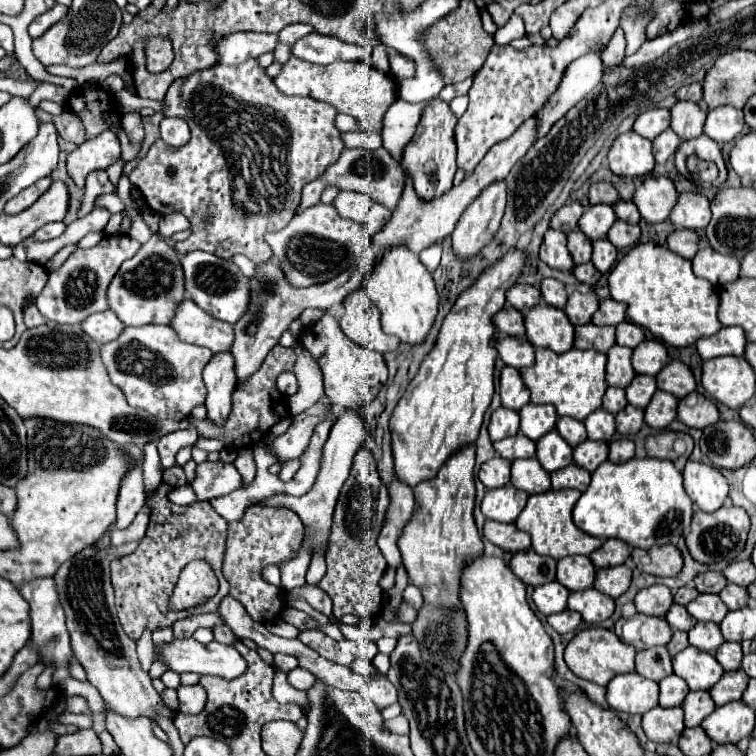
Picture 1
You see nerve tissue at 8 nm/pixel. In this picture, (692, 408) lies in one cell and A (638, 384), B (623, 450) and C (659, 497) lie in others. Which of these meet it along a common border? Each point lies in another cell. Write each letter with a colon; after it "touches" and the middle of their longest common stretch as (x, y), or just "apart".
A: apart
B: apart
C: apart

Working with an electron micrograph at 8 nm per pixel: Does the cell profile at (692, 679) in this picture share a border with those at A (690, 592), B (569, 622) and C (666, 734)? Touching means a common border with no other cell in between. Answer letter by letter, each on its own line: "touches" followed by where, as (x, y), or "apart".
A: apart
B: apart
C: apart

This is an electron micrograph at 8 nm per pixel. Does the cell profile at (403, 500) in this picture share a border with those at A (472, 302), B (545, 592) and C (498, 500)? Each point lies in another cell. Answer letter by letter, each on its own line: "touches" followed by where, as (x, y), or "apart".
A: touches (403, 482)
B: apart
C: apart

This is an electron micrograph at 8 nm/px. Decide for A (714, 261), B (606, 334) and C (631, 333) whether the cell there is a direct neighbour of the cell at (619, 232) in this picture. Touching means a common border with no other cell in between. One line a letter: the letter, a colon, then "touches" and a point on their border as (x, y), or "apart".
A: apart
B: apart
C: apart

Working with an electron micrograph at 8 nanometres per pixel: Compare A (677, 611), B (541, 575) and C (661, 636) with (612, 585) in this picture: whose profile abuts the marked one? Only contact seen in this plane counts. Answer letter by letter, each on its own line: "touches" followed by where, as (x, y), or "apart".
A: apart
B: apart
C: apart

